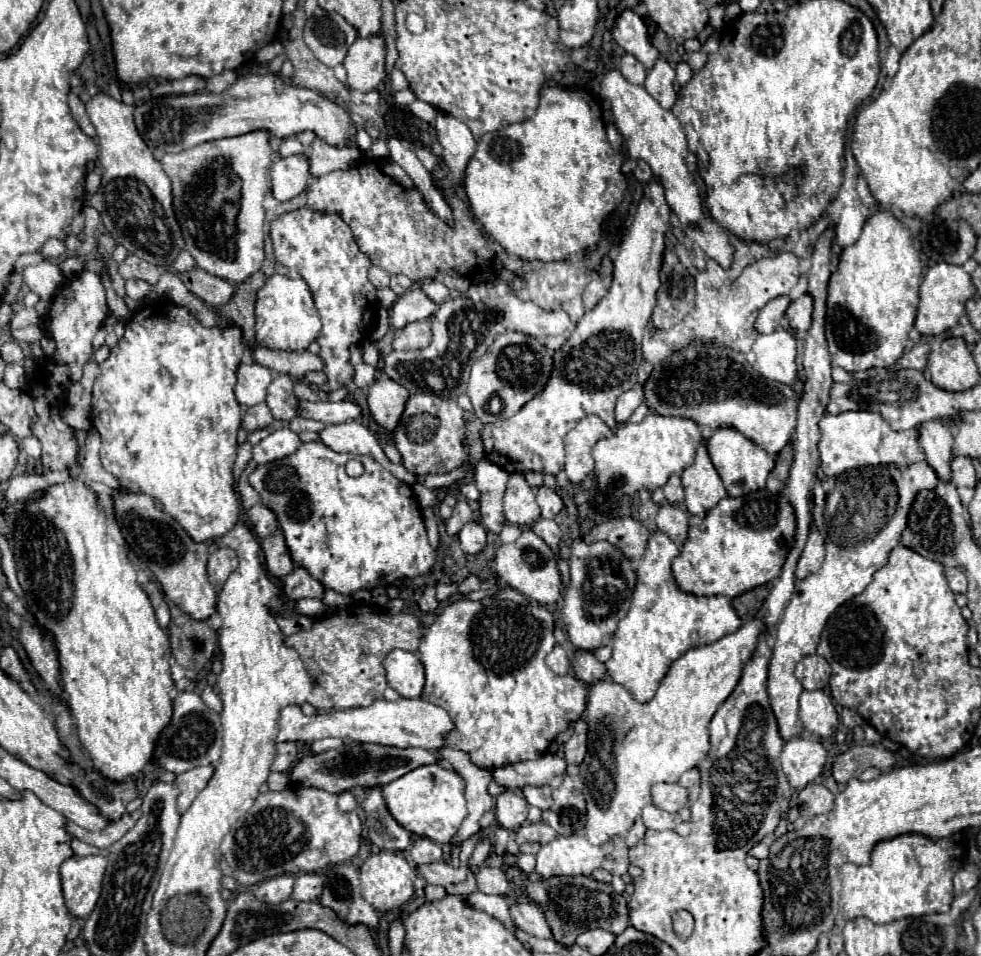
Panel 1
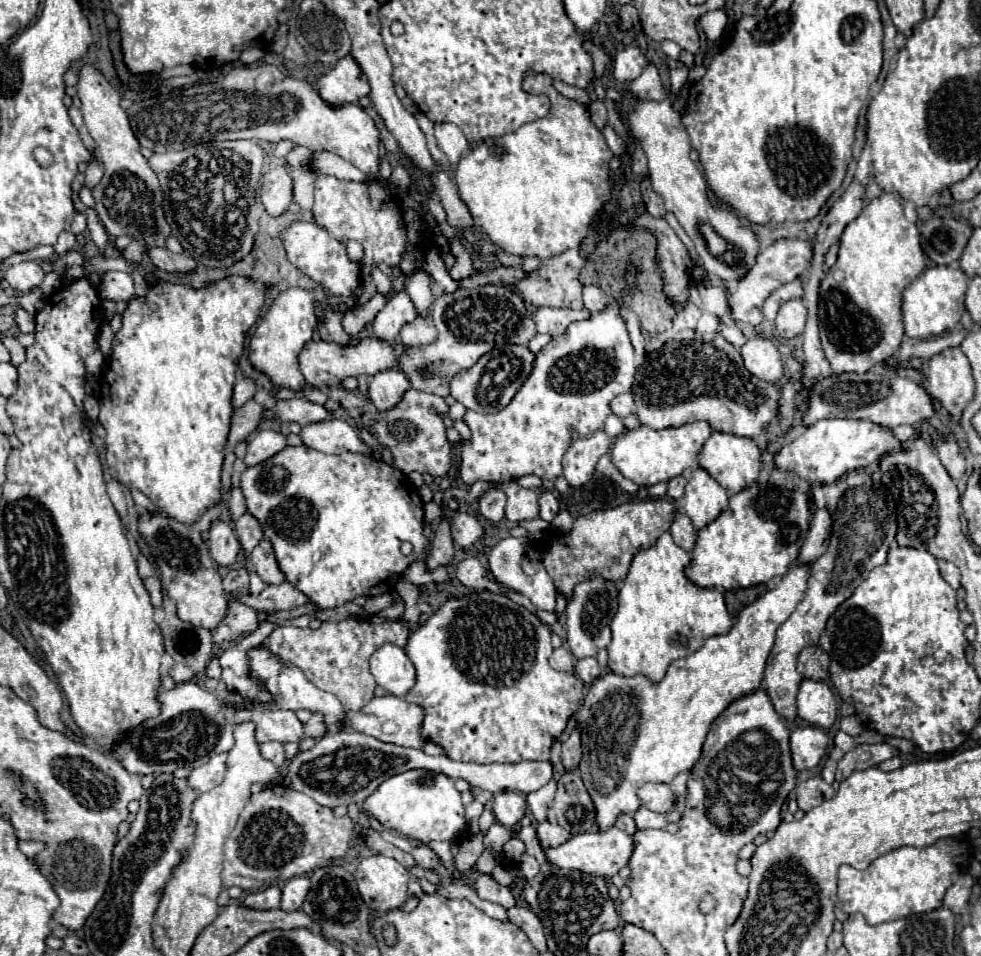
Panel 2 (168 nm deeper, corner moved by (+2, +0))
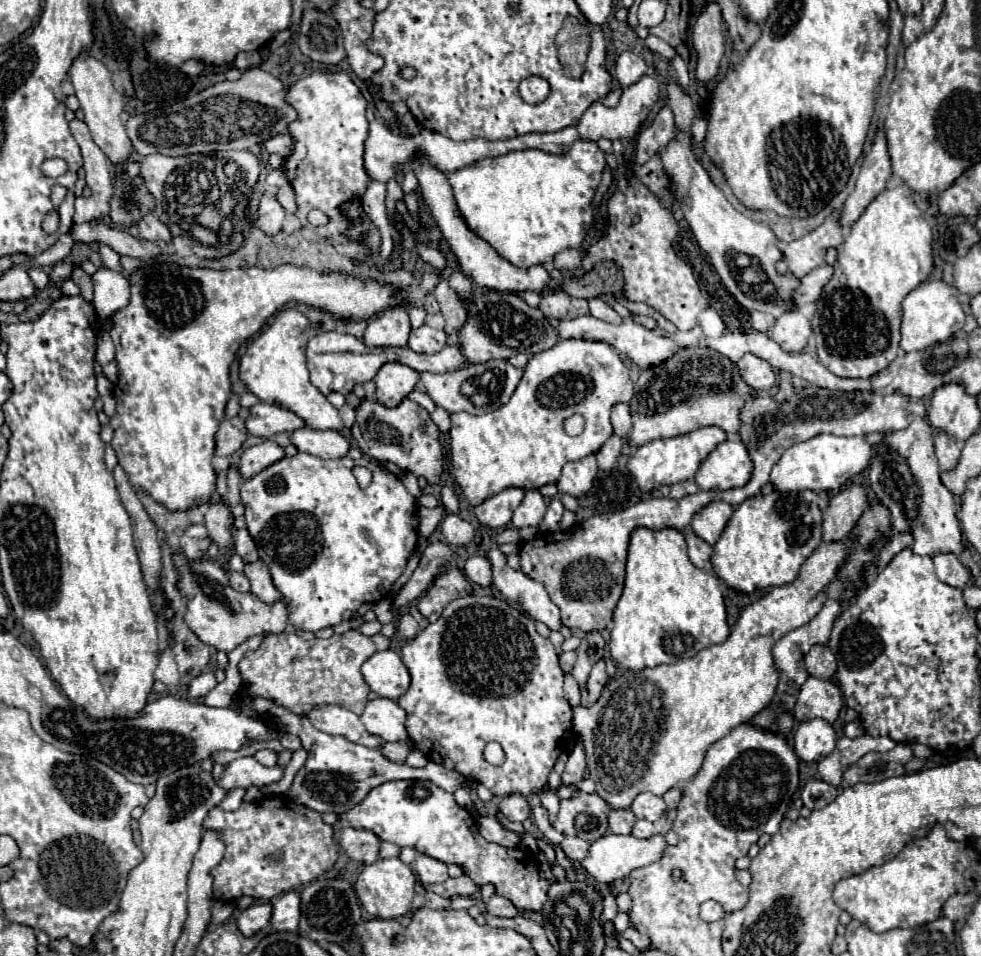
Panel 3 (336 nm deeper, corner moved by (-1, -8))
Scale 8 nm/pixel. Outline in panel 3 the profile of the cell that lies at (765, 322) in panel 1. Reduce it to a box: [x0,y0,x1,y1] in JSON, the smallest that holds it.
[791,266,833,308]

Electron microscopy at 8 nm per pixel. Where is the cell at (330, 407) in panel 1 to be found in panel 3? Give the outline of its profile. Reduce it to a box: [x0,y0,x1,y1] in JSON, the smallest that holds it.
[247,402,305,438]

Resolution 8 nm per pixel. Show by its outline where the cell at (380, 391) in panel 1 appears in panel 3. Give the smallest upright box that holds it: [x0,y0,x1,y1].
[375,362,419,408]

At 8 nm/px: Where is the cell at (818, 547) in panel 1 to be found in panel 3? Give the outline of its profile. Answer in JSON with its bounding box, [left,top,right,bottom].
[823,484,867,542]

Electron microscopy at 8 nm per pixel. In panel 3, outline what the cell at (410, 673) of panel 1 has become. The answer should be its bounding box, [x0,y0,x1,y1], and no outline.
[361,650,411,700]

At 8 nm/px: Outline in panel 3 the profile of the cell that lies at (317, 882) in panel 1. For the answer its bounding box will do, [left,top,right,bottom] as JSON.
[271,890,299,932]

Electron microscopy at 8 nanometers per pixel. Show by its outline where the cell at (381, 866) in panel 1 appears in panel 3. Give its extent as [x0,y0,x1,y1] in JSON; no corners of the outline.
[355,858,415,918]

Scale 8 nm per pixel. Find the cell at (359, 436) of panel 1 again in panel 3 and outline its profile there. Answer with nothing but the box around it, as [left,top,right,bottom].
[291,426,351,458]

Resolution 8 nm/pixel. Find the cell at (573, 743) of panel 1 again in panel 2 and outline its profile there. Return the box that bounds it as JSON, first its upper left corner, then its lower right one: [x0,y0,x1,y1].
[562,730,582,770]

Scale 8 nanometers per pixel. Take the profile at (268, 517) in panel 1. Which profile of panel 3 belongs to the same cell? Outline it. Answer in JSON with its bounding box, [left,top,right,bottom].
[233,528,259,562]

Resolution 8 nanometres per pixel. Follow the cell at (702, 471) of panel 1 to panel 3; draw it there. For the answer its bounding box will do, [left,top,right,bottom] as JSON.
[691,500,733,544]

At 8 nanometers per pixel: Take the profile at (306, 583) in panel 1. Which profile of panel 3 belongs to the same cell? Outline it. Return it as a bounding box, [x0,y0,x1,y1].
[173,552,289,652]

